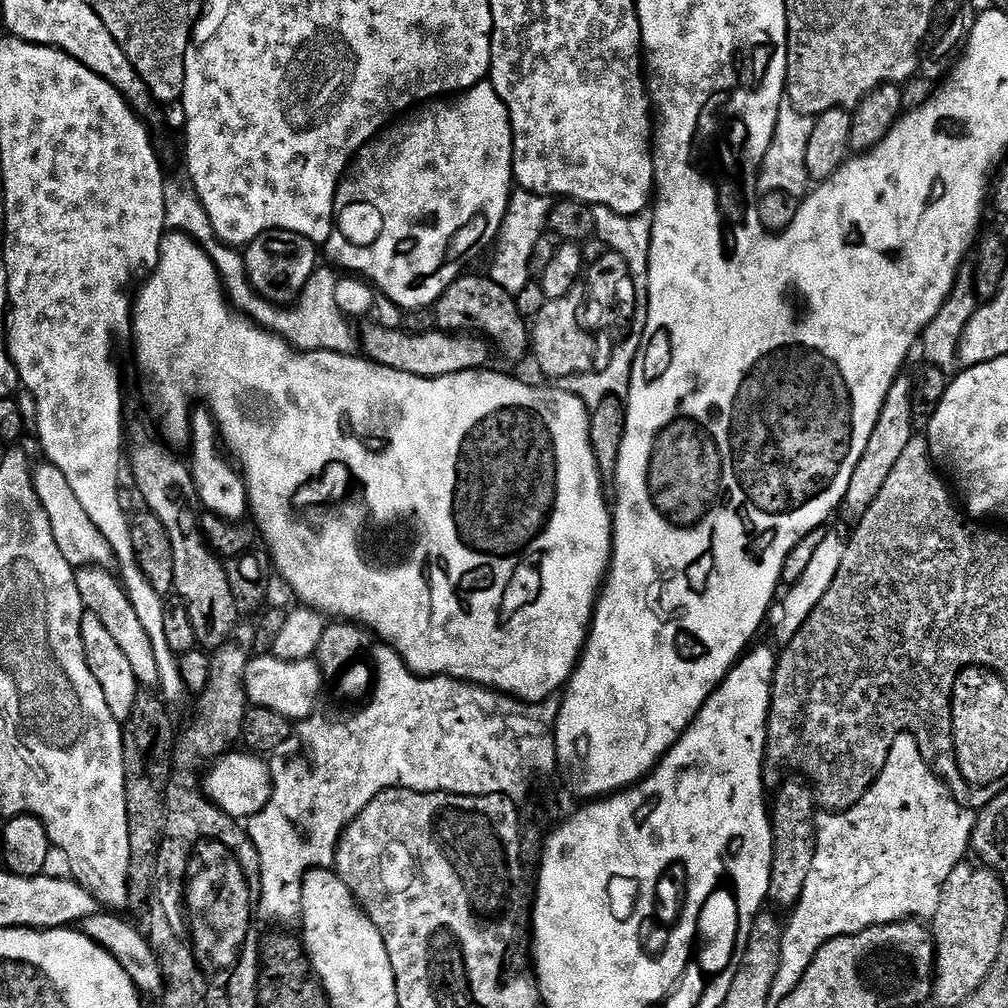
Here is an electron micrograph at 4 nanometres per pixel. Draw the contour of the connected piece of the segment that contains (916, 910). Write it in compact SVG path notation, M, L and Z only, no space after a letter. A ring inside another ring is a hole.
M893 750L886 758L886 768L875 783L868 788L868 793L847 810L837 811L835 814L828 814L828 817L819 821L816 830L816 853L814 854L814 866L810 870L810 875L806 877L806 886L802 890L800 903L796 905L791 913L792 922L783 929L783 940L780 946L780 965L778 974L774 978L774 986L770 994L770 1005L778 1006L786 997L790 995L802 982L812 960L819 954L820 949L829 944L831 940L837 940L840 936L854 936L856 933L873 928L879 924L894 924L897 922L924 922L932 918L938 910L941 888L950 878L950 874L956 867L962 864L964 855L969 855L972 842L972 831L976 825L977 813L971 807L965 806L953 796L948 785L932 771L929 765L922 762L919 751L900 752Z

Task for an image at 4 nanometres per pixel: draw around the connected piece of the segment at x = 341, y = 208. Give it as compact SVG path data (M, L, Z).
M485 82L483 84L476 84L473 88L469 88L467 92L457 95L455 99L451 102L444 102L439 105L441 106L437 112L428 112L425 116L420 116L417 120L405 119L403 122L405 124L397 123L395 126L389 127L387 130L380 133L375 140L365 144L364 148L358 153L355 160L352 161L350 165L350 171L345 175L344 179L340 182L340 189L336 191L336 218L332 225L332 233L328 239L326 245L326 251L328 251L328 256L337 264L340 268L345 268L345 273L355 274L357 277L363 278L371 282L381 293L388 292L388 296L397 304L400 308L428 308L431 309L433 306L439 302L444 296L445 290L454 283L455 280L460 279L461 276L465 275L469 271L468 268L484 251L491 249L493 245L497 243L498 237L504 227L504 216L510 211L510 204L508 204L508 199L512 196L512 188L514 189L514 177L512 174L512 127L510 126L510 118L508 117L508 111L506 106L498 98L498 94L492 89L491 83Z

